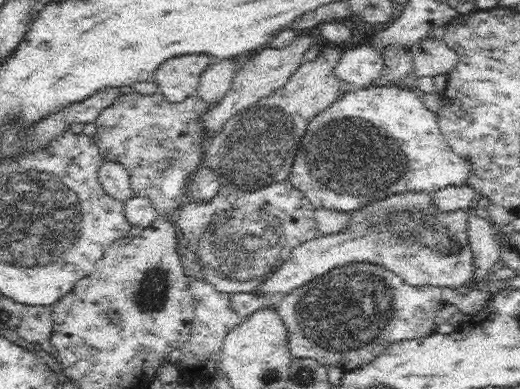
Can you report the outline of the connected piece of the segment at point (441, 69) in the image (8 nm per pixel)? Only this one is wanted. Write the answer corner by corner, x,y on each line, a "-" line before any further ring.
426,38
410,47
413,56
412,76
437,76
449,74
459,65
458,53
445,39

